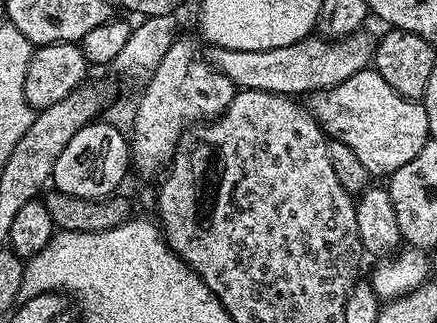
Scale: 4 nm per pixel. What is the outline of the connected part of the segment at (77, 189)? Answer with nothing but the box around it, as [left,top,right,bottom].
[51,122,130,200]

